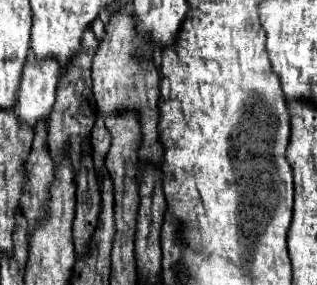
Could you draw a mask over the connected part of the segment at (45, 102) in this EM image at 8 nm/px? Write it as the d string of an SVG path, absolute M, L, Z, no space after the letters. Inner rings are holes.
M30 55L26 59L16 107L16 115L24 125L36 127L40 119L50 115L60 71L58 61L52 57L38 61Z

